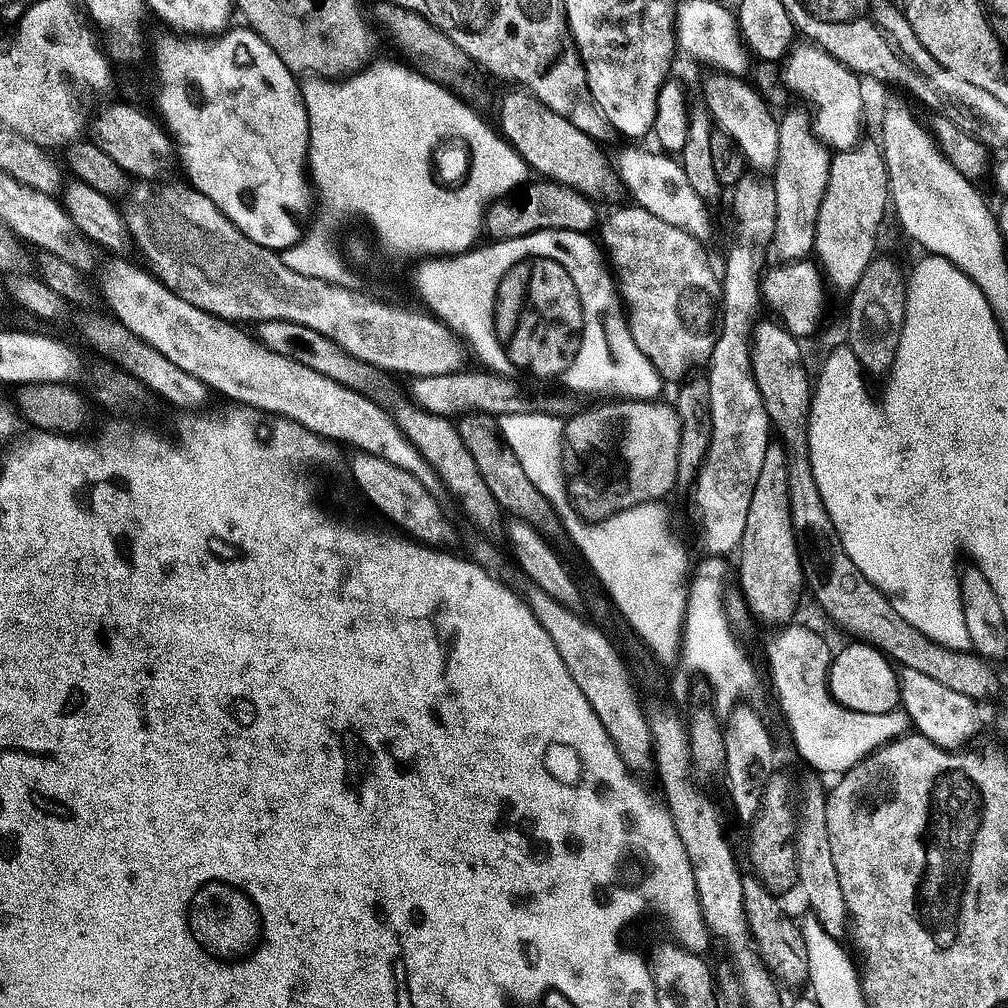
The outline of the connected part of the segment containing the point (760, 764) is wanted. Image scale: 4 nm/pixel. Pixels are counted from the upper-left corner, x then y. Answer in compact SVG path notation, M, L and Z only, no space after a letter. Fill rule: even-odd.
M744 704L737 705L729 714L724 729L727 752L724 776L732 786L732 800L739 818L746 824L752 824L762 806L766 786L776 771L774 742L767 726L757 712Z

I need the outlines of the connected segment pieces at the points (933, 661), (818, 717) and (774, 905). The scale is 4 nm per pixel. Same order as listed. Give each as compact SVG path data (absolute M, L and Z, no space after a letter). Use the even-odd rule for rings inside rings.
M760 322L754 330L753 347L752 347L752 362L753 372L757 386L764 399L764 406L769 414L771 425L778 433L788 447L788 456L790 458L790 466L786 469L786 475L789 478L788 498L791 504L792 522L795 529L809 528L818 538L818 542L822 546L826 546L826 551L823 552L824 566L809 567L808 582L816 590L816 600L820 603L821 608L838 624L846 628L850 632L854 632L861 641L879 648L881 652L890 657L897 665L912 670L918 670L921 674L933 678L933 680L943 684L944 686L955 690L959 694L970 696L979 702L985 701L992 692L998 688L998 676L994 672L995 667L987 660L975 653L954 652L949 648L942 647L933 640L926 638L924 634L916 627L910 625L902 618L900 614L893 608L893 604L888 600L888 597L880 592L876 586L860 570L855 566L854 560L845 552L843 544L840 542L840 537L836 533L836 527L833 526L833 520L829 516L829 512L825 510L824 500L821 497L821 490L817 485L815 475L815 465L812 459L811 452L808 449L808 423L811 420L812 397L814 395L812 382L809 382L807 374L802 370L800 362L802 360L802 352L800 350L801 341L791 335L785 325L766 324Z
M798 623L787 625L782 631L779 631L777 633L779 635L768 648L768 660L774 688L799 756L810 767L822 774L841 776L859 767L864 759L867 757L869 759L888 743L907 735L913 727L913 722L909 718L909 714L902 708L886 714L862 714L862 712L852 711L835 701L828 683L834 650L831 650L829 644L818 633Z
M746 890L743 904L746 906L748 927L752 929L753 943L760 959L782 982L800 986L809 981L809 948L801 925L797 925L785 912L775 893L765 890Z

